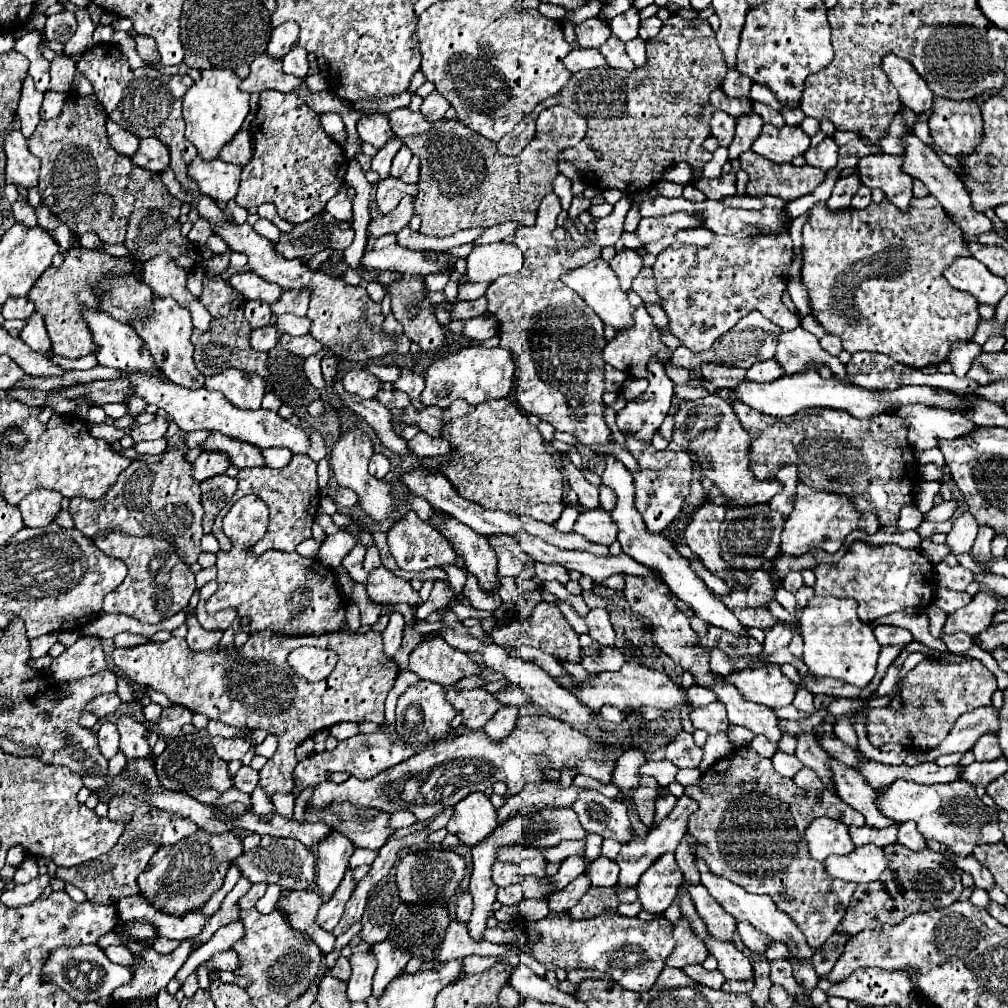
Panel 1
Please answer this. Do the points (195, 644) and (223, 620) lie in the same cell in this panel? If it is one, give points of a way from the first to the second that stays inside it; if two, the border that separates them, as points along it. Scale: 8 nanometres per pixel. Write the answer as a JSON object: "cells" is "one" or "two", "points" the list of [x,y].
{"cells":"two","points":[[195,610],[198,622],[200,622],[200,624],[205,629],[223,631]]}

